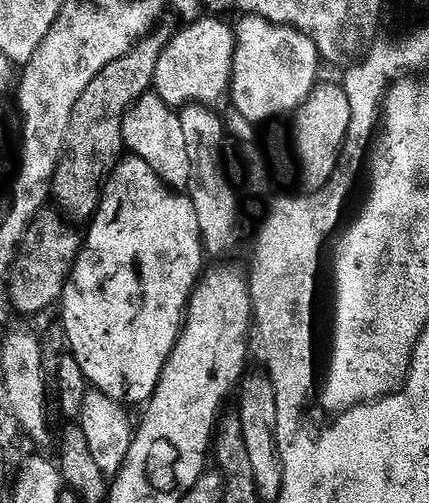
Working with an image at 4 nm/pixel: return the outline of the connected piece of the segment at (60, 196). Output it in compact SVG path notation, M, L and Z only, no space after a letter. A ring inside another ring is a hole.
M163 24L157 25L151 32L145 34L128 54L106 64L106 68L102 68L102 72L98 72L98 76L94 76L94 80L90 80L86 92L82 92L82 96L78 96L78 100L74 104L74 112L70 116L70 128L66 132L64 153L60 155L58 168L51 180L51 197L54 199L55 205L69 219L75 220L77 223L87 223L100 206L100 191L108 175L116 169L117 162L121 161L126 150L124 117L142 95L153 89L154 68L158 68L158 60L164 49L170 44L173 33L173 27L163 26Z

